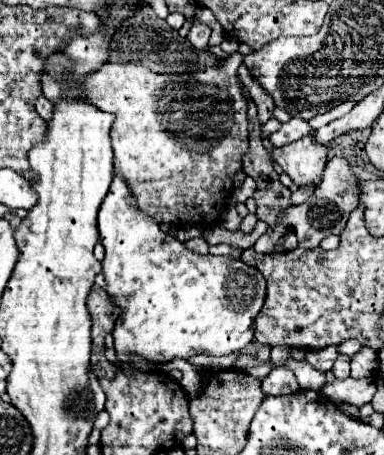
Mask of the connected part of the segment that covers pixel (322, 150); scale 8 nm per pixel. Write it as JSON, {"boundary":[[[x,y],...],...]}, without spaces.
{"boundary":[[[305,135],[301,141],[277,149],[275,159],[297,187],[319,187],[327,165],[327,147],[317,143],[313,135]]]}

